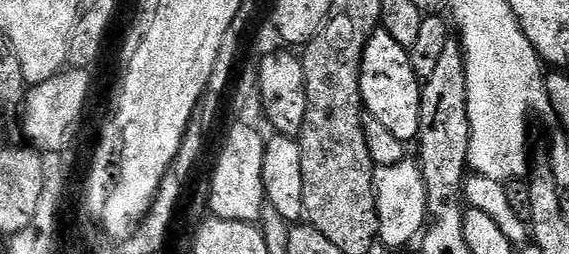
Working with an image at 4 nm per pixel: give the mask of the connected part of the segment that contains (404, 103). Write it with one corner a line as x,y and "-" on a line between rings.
379,28
368,40
362,57
362,96
367,107
384,117
385,123
398,136
417,135
423,110
424,86
415,69
412,54
407,47
395,40
389,29

